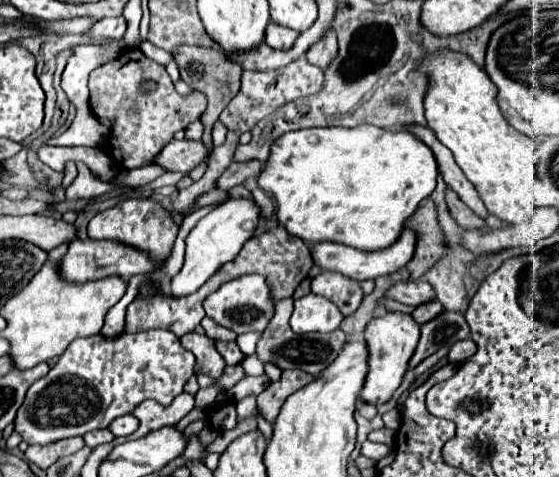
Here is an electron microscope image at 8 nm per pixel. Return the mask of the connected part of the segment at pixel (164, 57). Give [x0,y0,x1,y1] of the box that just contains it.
[140,41,174,66]

